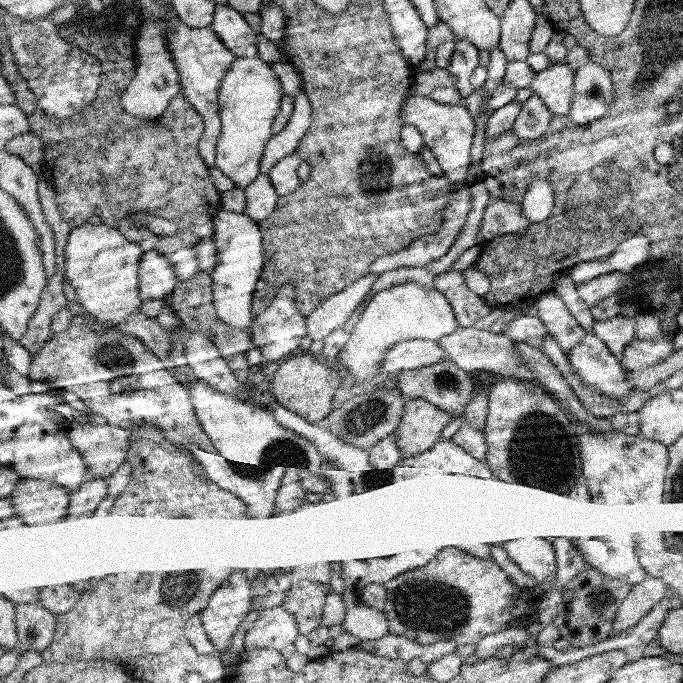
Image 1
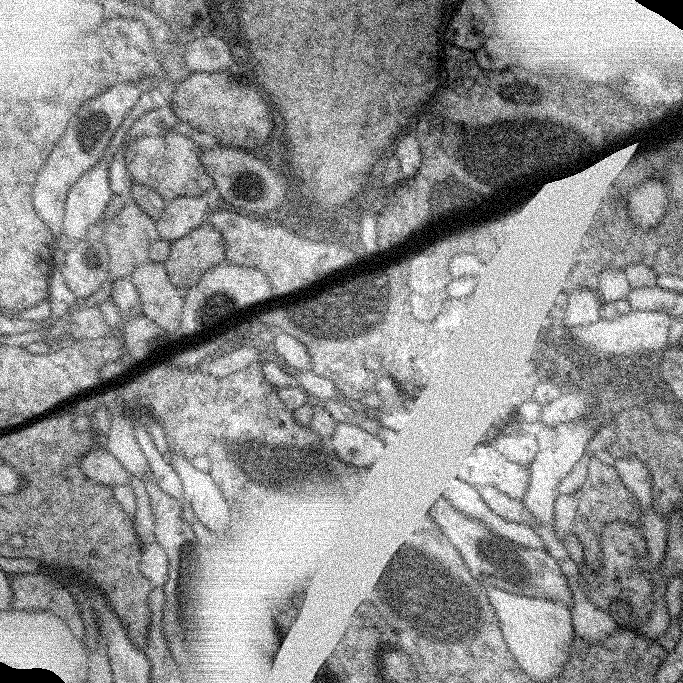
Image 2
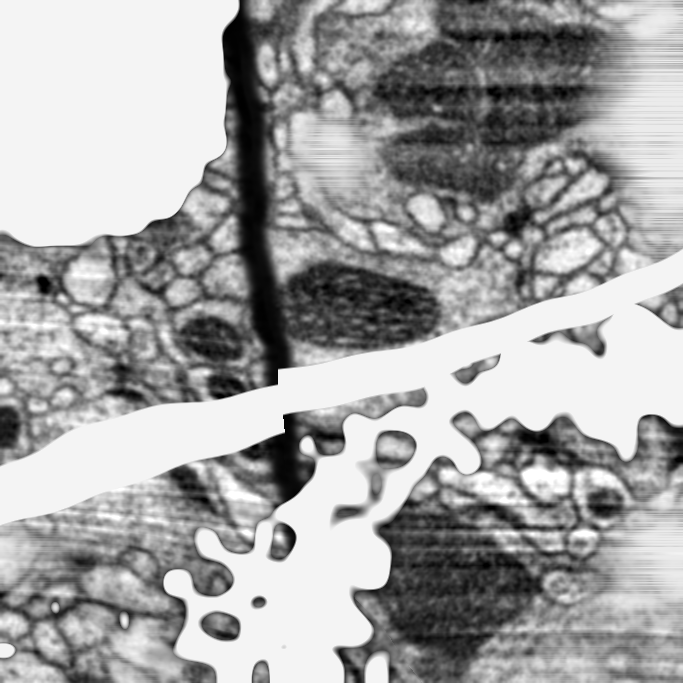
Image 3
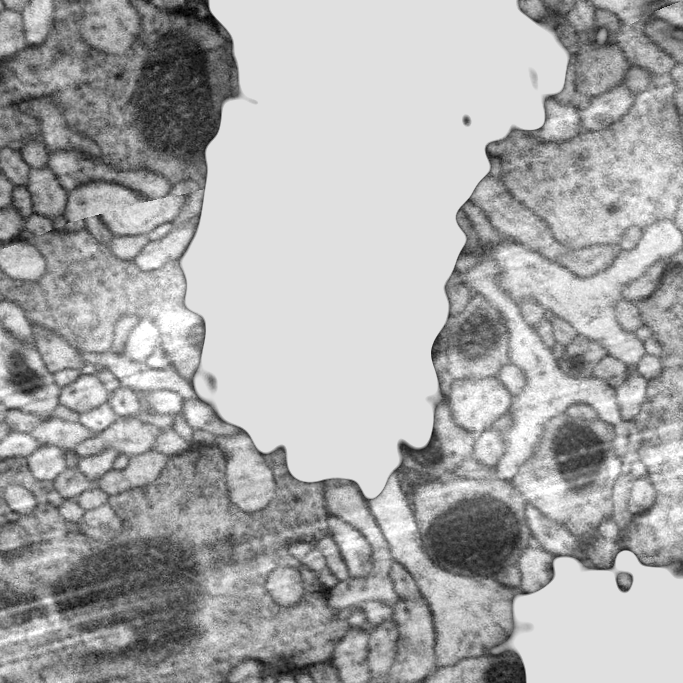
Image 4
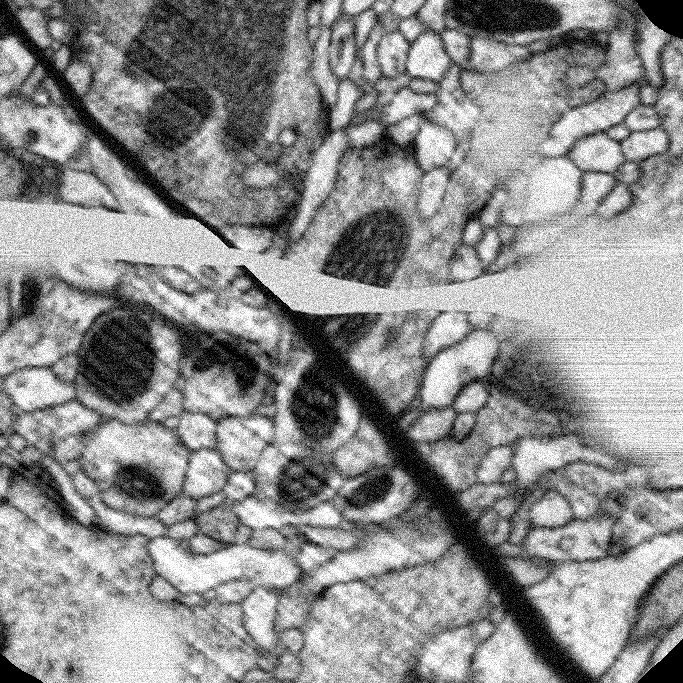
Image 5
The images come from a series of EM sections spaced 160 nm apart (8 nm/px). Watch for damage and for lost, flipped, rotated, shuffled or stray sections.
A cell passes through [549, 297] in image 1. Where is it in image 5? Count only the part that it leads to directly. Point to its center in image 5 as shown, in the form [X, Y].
[143, 203]

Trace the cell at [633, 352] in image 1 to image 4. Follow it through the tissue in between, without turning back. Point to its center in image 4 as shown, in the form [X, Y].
[350, 657]

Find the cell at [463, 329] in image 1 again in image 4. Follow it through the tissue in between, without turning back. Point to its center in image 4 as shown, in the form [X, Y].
[476, 615]

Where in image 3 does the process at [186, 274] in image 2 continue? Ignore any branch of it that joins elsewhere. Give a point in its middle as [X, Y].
[237, 276]

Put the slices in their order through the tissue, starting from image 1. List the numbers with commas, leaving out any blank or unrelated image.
1, 4, 5, 3, 2

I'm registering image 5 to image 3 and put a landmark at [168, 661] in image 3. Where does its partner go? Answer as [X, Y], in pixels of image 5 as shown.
[529, 668]

